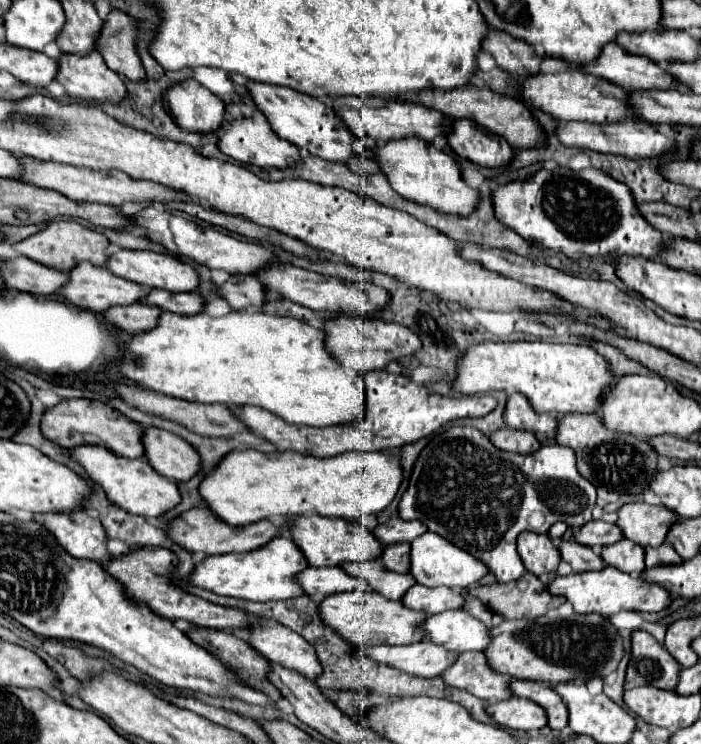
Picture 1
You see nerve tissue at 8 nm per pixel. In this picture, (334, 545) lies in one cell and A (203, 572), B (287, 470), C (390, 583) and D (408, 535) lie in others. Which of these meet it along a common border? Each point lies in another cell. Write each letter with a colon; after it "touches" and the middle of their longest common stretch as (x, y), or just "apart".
A: touches (299, 548)
B: touches (320, 515)
C: touches (360, 562)
D: touches (378, 539)

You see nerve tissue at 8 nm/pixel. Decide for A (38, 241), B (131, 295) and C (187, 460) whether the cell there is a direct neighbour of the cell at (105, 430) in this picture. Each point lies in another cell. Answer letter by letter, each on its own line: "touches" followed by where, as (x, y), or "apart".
A: apart
B: apart
C: touches (143, 443)

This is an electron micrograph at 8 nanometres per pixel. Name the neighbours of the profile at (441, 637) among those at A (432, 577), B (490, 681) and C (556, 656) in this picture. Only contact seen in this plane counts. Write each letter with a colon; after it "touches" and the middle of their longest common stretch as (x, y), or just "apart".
A: apart
B: touches (472, 650)
C: touches (490, 639)

